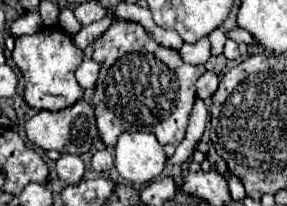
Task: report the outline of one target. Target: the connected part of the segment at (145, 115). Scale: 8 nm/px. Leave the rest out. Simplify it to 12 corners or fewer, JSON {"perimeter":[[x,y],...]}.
{"perimeter":[[138,22],[94,42],[100,138],[180,144],[204,66]]}

